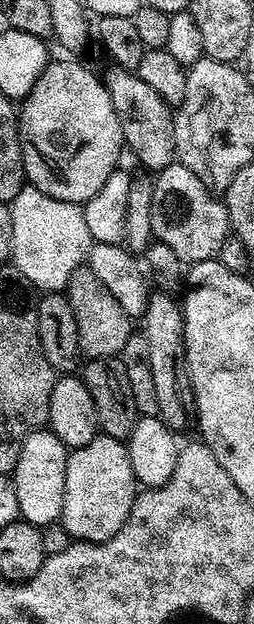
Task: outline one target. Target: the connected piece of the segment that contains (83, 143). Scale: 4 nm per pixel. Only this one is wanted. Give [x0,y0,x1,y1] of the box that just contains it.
[19,58,124,205]

